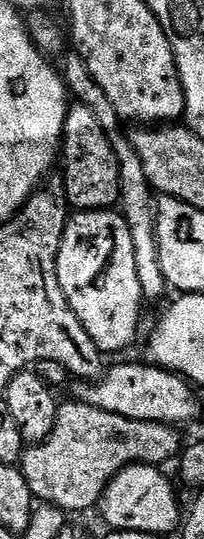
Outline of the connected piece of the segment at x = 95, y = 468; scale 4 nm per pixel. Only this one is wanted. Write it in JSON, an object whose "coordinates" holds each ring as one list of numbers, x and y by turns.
{"coordinates":[[78,400,63,402,57,412,57,420,53,432,43,442,31,444,23,451,21,469,27,487,40,503,55,506,58,510,91,510,100,505,102,496,107,491,111,479,117,477,126,466,162,467,176,457,181,450,179,430,165,422,142,422,129,420,125,416,117,416,113,412,105,412,96,406,90,406]]}

